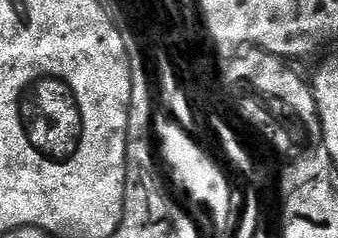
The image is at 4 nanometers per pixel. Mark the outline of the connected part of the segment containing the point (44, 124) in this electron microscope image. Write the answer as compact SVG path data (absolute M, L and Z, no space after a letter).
M40 78L34 83L32 83L31 87L27 89L26 92L23 94L23 99L19 101L19 116L23 119L23 129L27 131L27 138L28 142L31 144L32 147L37 149L42 156L46 156L49 160L61 160L65 161L68 160L69 157L74 156L76 150L79 148L79 141L81 139L81 133L84 131L85 123L83 124L83 116L79 113L79 104L80 101L77 99L75 101L75 96L71 93L72 85L68 83L66 79L63 78Z

